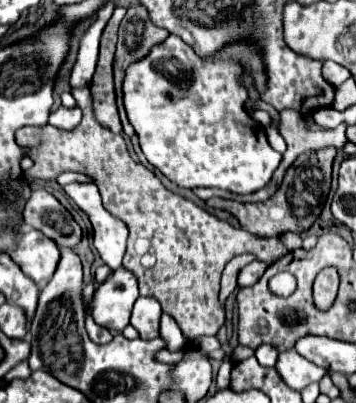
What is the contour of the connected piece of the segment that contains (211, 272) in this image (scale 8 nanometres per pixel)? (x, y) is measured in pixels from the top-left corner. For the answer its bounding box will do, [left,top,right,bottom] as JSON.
[16,89,288,341]

